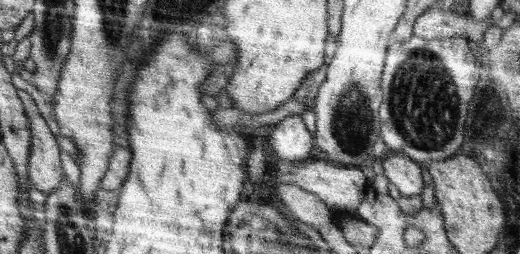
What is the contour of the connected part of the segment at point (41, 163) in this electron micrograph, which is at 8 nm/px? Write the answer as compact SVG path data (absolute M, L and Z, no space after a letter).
M19 90L18 96L22 100L23 108L26 109L30 130L33 132L33 141L30 145L28 180L39 191L48 194L59 187L64 177L61 160L59 160L58 140L40 115L31 94Z

